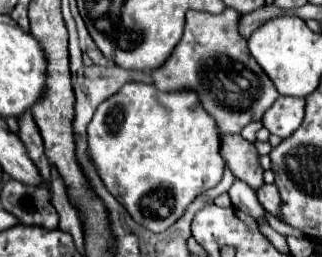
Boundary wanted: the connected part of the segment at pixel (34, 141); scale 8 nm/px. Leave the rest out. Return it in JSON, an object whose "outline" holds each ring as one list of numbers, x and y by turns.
{"outline":[[27,111,27,115,23,115,23,119,17,119,17,121,19,121,19,137,21,137,21,141,25,143,29,157,31,157,31,159,35,161,35,165,39,167,43,179,49,179,51,163,49,163,49,159,47,159,45,153,43,153,43,139,41,139,41,133,39,133,35,121,33,121,31,111]]}

